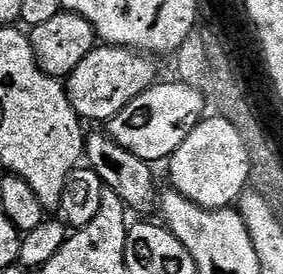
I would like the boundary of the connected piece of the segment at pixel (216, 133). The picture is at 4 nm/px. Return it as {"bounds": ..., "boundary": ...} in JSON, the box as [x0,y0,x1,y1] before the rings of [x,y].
{"bounds":[167,114,249,208],"boundary":[[[216,114],[201,119],[194,126],[191,134],[183,138],[183,146],[169,157],[167,167],[172,191],[203,208],[236,205],[249,183],[247,148],[234,126]]]}

